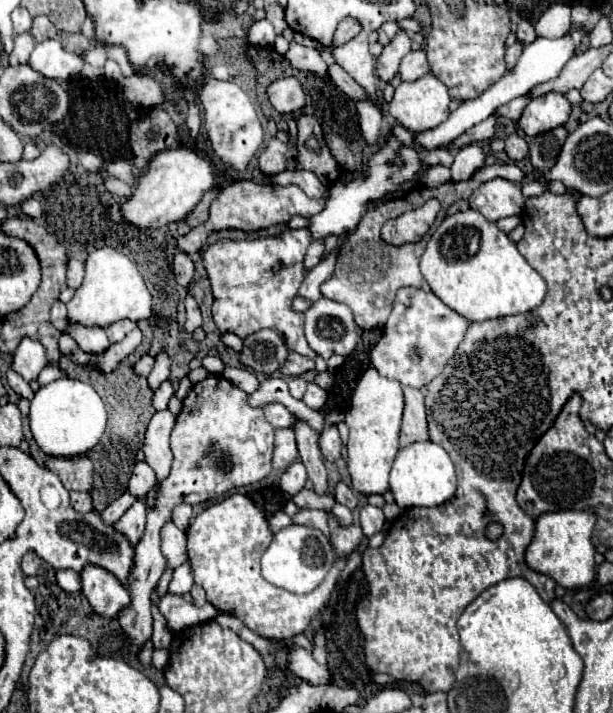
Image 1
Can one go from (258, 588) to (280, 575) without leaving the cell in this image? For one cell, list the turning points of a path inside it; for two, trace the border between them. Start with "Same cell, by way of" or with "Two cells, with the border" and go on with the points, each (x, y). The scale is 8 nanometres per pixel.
Two cells, with the border (264, 553), (260, 559), (263, 578), (273, 584), (273, 586), (277, 586), (277, 588), (301, 594)

